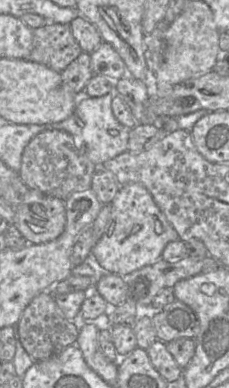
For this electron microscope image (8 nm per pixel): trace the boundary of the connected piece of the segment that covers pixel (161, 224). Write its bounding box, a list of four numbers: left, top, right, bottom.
[92,183,179,276]

